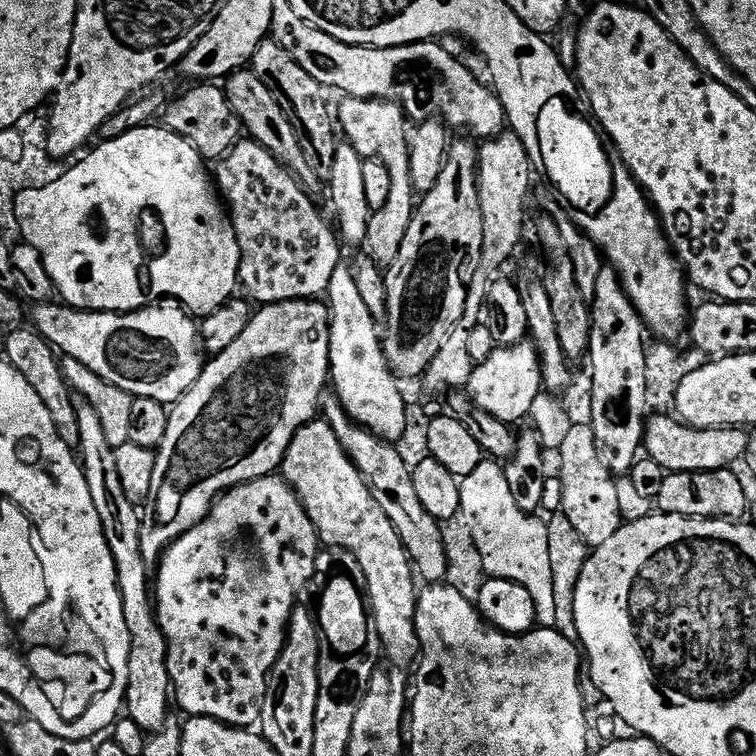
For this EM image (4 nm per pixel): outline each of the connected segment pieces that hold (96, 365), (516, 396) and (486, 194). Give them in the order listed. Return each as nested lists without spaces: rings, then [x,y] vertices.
[[[60,302],[33,303],[30,324],[67,359],[82,362],[82,366],[94,370],[94,374],[106,382],[126,390],[134,398],[150,398],[159,404],[171,406],[188,393],[194,382],[198,382],[206,360],[202,355],[197,321],[183,307],[156,307],[140,308],[137,312],[86,312]]]
[[[521,342],[492,351],[486,362],[475,365],[470,374],[466,391],[477,408],[494,414],[502,422],[516,426],[519,420],[527,421],[531,414],[534,398],[542,393],[540,358],[531,342]]]
[[[505,130],[485,139],[477,151],[479,205],[482,211],[482,258],[476,271],[477,280],[490,282],[517,248],[524,228],[524,212],[530,190],[529,152],[516,132]]]

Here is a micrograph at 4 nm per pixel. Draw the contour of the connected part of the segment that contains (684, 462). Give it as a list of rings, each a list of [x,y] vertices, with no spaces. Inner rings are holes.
[[[651,415],[645,424],[643,447],[665,473],[713,472],[733,467],[747,455],[749,433],[741,428],[692,428],[675,417]]]

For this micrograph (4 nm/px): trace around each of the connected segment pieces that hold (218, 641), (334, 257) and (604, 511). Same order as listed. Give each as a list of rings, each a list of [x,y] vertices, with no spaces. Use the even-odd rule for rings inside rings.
[[[273,474],[251,480],[224,493],[208,511],[208,516],[198,522],[189,532],[178,537],[172,545],[164,551],[160,563],[154,572],[154,607],[156,620],[164,631],[168,643],[168,677],[172,680],[174,700],[180,703],[180,708],[189,717],[205,716],[228,724],[231,728],[247,728],[259,725],[260,715],[264,709],[264,699],[268,689],[268,675],[272,672],[274,662],[284,649],[288,637],[288,623],[292,621],[292,611],[298,606],[296,592],[300,592],[316,573],[316,560],[322,551],[322,541],[316,532],[314,522],[306,514],[302,502],[296,496],[295,490],[284,480],[283,475]]]
[[[251,138],[241,139],[240,143],[235,144],[229,152],[215,165],[214,183],[218,189],[219,195],[222,197],[223,203],[226,205],[226,211],[232,218],[232,225],[236,231],[238,238],[238,246],[240,247],[240,279],[239,283],[249,292],[247,295],[251,297],[257,305],[277,304],[278,302],[286,302],[287,300],[314,300],[323,297],[330,286],[330,278],[334,278],[334,270],[342,263],[342,245],[338,239],[338,232],[335,227],[316,209],[316,204],[311,195],[305,191],[305,188],[280,164],[278,158],[270,150],[264,149],[258,141]]]
[[[584,422],[573,423],[558,451],[558,457],[558,475],[562,482],[563,500],[561,513],[573,523],[574,530],[582,535],[590,548],[602,545],[617,533],[624,521],[616,493],[616,480],[599,462],[592,427]]]

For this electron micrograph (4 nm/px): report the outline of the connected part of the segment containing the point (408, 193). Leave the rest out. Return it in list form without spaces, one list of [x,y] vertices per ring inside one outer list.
[[[349,96],[341,101],[338,128],[343,139],[354,146],[364,160],[382,162],[386,174],[390,174],[390,198],[386,198],[386,206],[373,211],[364,239],[367,255],[375,259],[377,265],[387,266],[398,258],[398,250],[402,250],[402,238],[406,238],[406,230],[410,230],[412,213],[418,203],[418,193],[410,178],[410,120],[393,100],[363,100]]]

